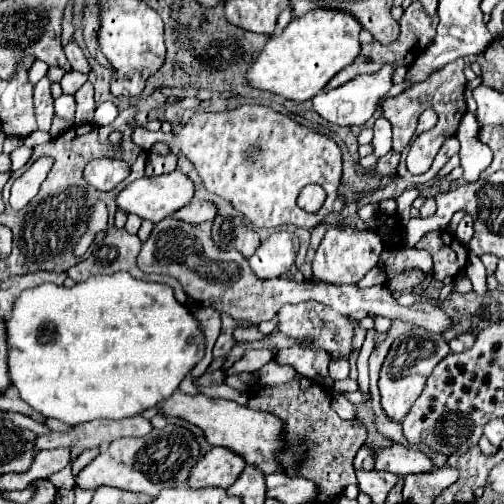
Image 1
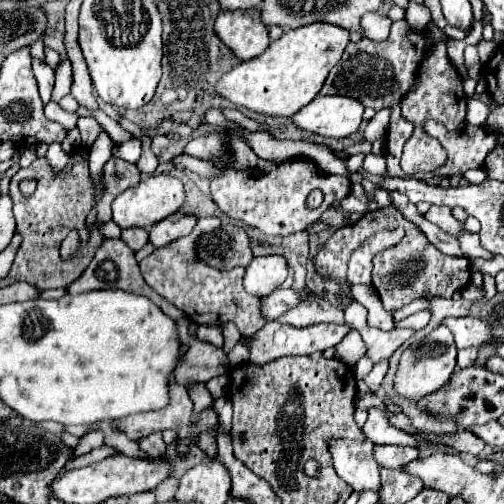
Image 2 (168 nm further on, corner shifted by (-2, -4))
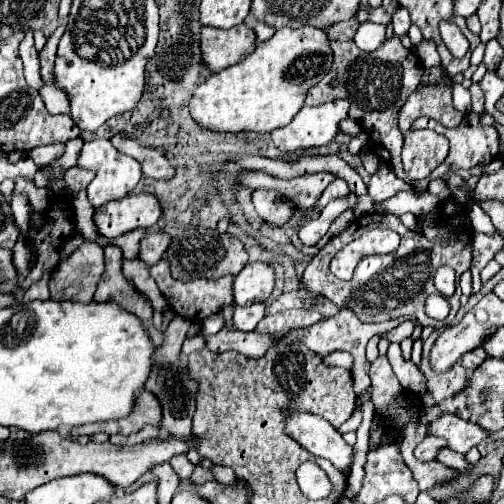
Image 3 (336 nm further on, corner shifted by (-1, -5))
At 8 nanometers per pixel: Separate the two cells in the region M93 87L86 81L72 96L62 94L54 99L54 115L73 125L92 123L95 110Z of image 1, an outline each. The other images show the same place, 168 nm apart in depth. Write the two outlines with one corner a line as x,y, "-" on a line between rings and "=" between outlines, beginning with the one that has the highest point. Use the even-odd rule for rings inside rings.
86,81
85,84
73,94
76,103
73,125
92,123
95,110
93,87
91,82
=
62,94
59,98
54,99
54,115
64,118
68,122
74,123
75,107
76,103
73,95

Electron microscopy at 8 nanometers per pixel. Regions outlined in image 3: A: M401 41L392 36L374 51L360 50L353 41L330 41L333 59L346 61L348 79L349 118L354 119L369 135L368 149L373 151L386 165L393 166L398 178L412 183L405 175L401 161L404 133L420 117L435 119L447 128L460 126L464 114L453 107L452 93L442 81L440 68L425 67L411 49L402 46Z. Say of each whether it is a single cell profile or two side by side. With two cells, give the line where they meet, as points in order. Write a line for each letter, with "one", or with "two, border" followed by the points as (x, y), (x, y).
A: two, border (425, 67), (419, 83), (398, 111), (398, 128), (403, 133)

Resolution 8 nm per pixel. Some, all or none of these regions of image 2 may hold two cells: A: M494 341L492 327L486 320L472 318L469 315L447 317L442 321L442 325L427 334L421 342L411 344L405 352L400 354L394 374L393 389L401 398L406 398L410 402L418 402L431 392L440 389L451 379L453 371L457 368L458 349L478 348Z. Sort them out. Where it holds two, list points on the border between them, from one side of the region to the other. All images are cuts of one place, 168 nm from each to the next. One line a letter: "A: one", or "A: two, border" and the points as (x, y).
A: two, border (442, 325), (450, 332), (458, 348)

